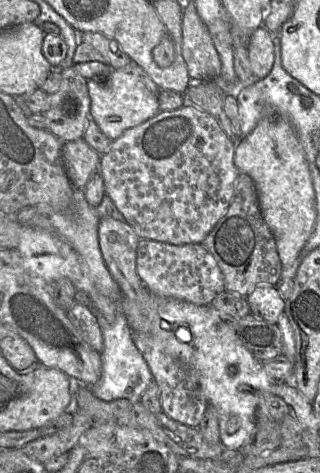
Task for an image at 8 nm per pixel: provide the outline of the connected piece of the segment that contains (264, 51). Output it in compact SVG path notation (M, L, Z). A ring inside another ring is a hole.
M263 25L258 27L249 39L248 58L257 80L270 73L274 63L273 34Z

